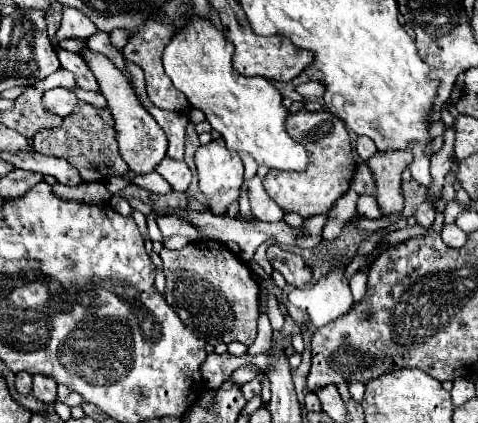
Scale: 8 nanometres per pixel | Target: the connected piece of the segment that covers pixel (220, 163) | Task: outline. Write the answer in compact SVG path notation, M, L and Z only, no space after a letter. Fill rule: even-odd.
M223 138L199 146L195 152L199 188L205 194L213 214L223 216L227 206L239 198L243 184L243 162L239 154L229 152Z

